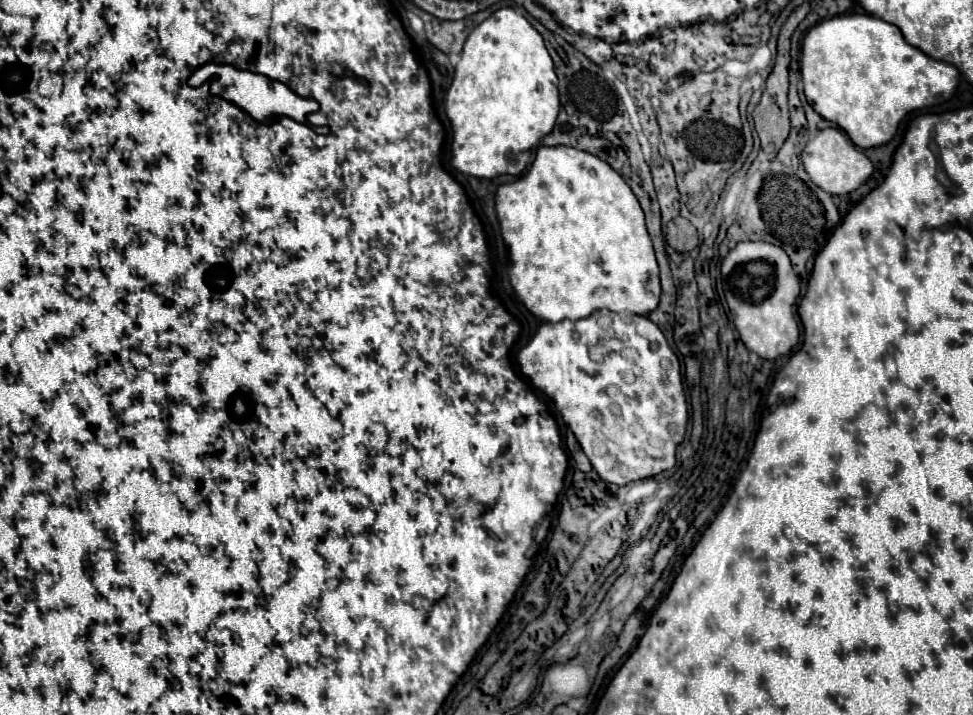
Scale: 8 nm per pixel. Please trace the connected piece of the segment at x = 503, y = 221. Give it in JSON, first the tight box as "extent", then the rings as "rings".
{"extent":[495,147,661,323],"rings":[[[539,147],[535,161],[531,165],[531,169],[523,175],[523,179],[517,179],[513,183],[501,185],[497,189],[497,197],[495,197],[495,209],[497,209],[497,217],[499,217],[499,225],[501,225],[501,237],[509,249],[509,259],[513,265],[509,265],[507,273],[509,273],[509,283],[515,291],[515,297],[541,321],[549,321],[549,323],[557,323],[563,319],[569,321],[577,321],[583,317],[589,317],[595,311],[629,311],[635,315],[649,315],[657,305],[659,305],[659,295],[661,295],[661,285],[659,285],[659,267],[655,261],[655,253],[653,253],[653,245],[645,227],[645,217],[643,211],[639,207],[637,197],[633,195],[633,191],[629,189],[629,185],[623,181],[623,177],[613,171],[603,159],[587,153],[587,151],[579,151],[573,147]]]}

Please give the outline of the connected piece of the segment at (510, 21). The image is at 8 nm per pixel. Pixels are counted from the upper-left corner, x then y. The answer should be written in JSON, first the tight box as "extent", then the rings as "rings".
{"extent":[445,7,561,179],"rings":[[[513,7],[495,11],[469,33],[447,91],[445,109],[453,129],[451,165],[479,179],[525,173],[535,147],[557,121],[561,109],[558,85],[543,37]]]}

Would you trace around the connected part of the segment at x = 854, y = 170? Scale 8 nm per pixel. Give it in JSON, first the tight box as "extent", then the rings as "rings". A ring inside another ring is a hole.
{"extent":[801,127,873,195],"rings":[[[835,127],[819,131],[819,135],[805,145],[801,157],[809,179],[829,195],[847,195],[861,187],[873,173],[873,163],[869,161],[869,157],[861,149],[857,149],[843,131]]]}

